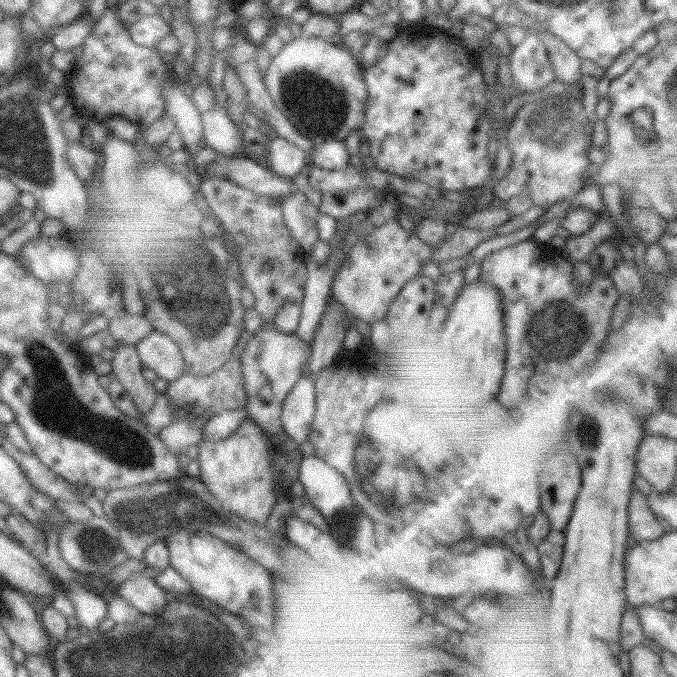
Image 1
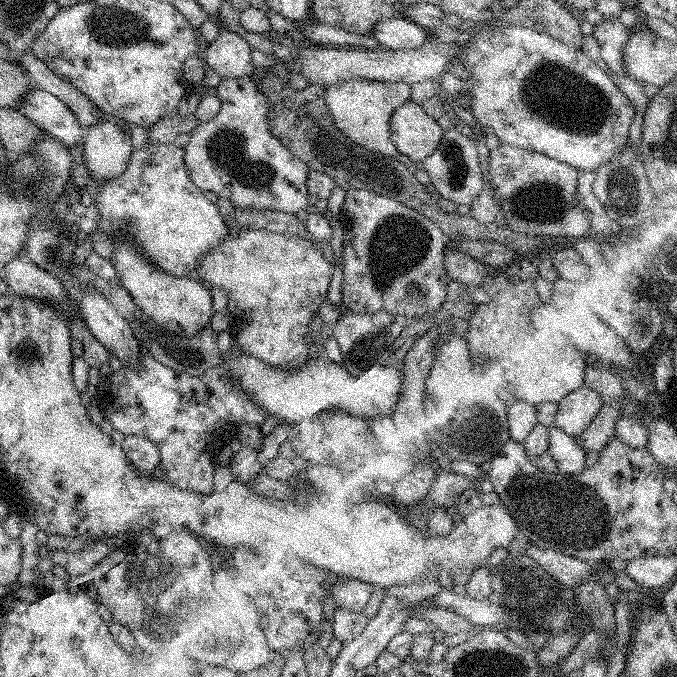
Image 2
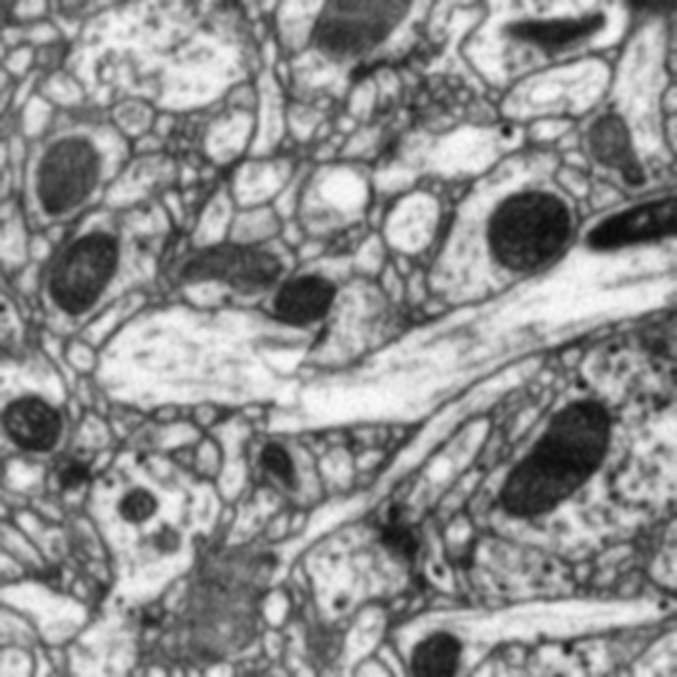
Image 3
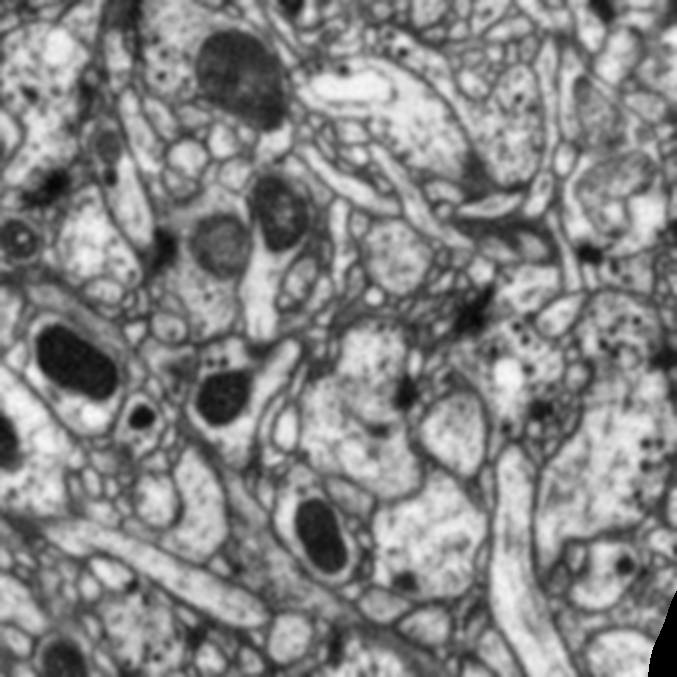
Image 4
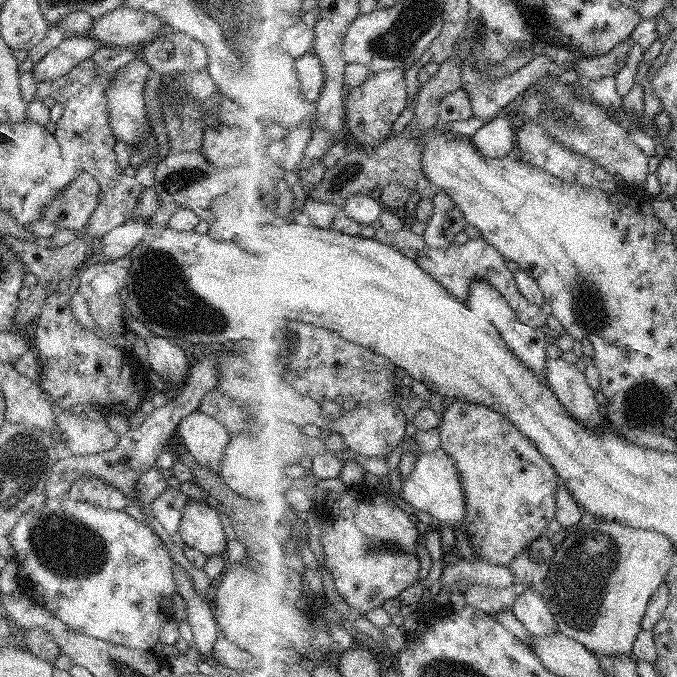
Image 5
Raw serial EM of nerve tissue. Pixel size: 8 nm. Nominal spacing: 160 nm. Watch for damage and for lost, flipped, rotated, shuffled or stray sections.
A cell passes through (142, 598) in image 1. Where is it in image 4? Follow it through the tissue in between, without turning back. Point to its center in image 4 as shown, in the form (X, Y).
(116, 578)

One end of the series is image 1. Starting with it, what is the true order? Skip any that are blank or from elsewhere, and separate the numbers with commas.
1, 4, 2, 5, 3

